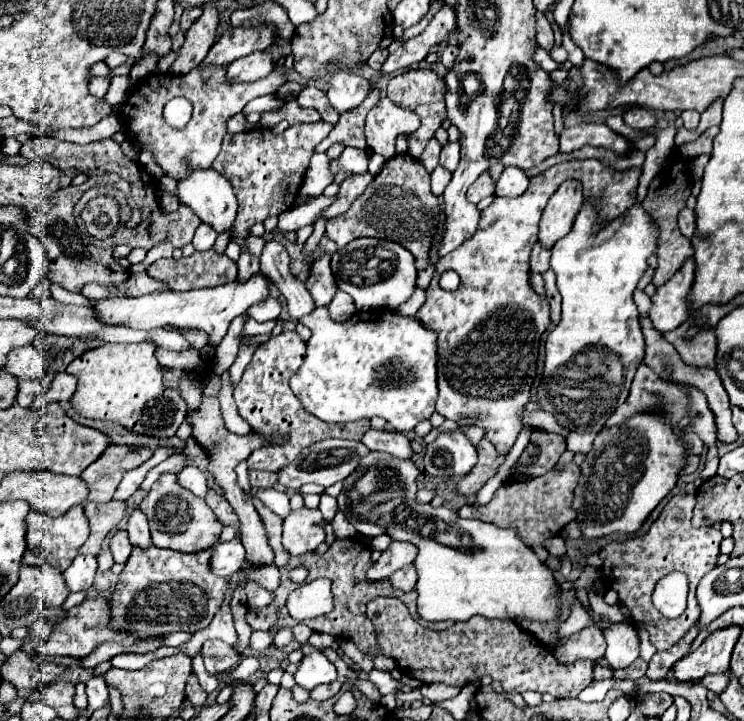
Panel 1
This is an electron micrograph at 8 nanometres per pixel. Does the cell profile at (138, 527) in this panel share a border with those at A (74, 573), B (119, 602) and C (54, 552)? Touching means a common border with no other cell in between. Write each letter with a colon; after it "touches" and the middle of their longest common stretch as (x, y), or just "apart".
A: apart
B: touches (141, 547)
C: apart

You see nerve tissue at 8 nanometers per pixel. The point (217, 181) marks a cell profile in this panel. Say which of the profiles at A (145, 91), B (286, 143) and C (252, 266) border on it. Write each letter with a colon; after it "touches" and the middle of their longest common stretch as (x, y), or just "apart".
A: touches (194, 170)
B: touches (233, 193)
C: apart

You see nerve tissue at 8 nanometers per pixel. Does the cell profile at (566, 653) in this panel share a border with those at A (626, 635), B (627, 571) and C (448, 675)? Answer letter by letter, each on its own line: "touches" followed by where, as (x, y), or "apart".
A: touches (606, 644)
B: apart
C: touches (570, 663)

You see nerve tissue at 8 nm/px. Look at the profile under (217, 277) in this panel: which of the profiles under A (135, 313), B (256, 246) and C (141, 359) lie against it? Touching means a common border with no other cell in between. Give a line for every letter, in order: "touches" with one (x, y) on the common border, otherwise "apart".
A: touches (202, 288)
B: apart
C: apart

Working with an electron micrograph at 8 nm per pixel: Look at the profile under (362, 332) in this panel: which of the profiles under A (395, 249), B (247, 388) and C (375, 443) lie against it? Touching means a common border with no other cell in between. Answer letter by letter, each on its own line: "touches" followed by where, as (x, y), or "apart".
A: touches (376, 310)
B: touches (305, 408)
C: touches (397, 430)

